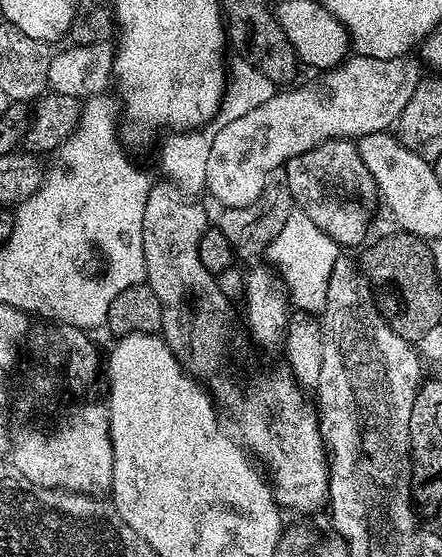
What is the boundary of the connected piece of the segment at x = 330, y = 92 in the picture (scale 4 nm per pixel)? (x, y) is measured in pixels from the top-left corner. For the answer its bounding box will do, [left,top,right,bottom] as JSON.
[205,53,423,210]

